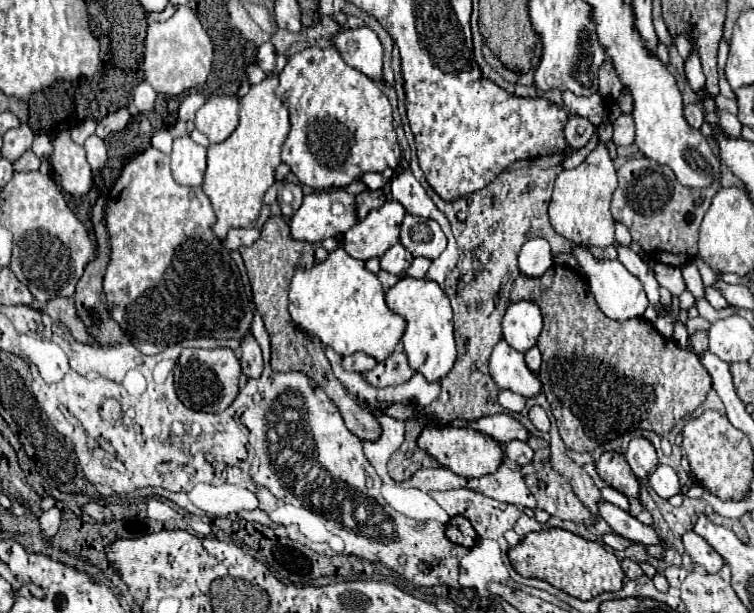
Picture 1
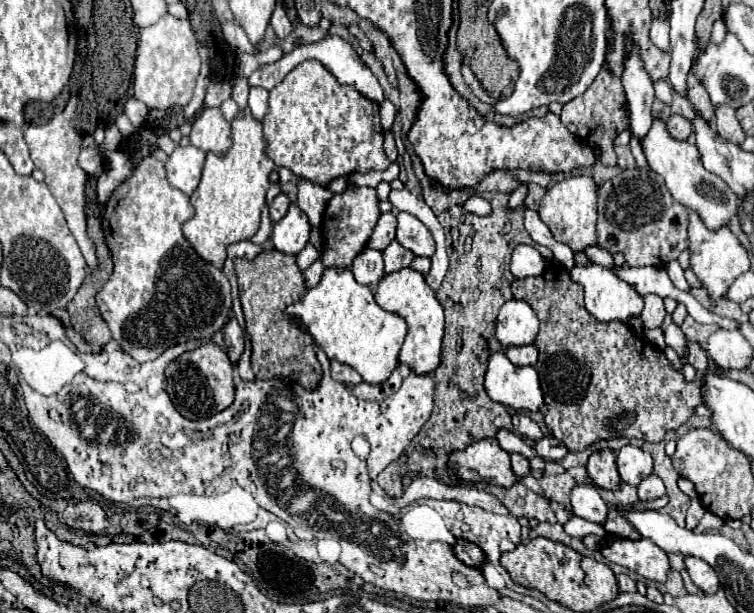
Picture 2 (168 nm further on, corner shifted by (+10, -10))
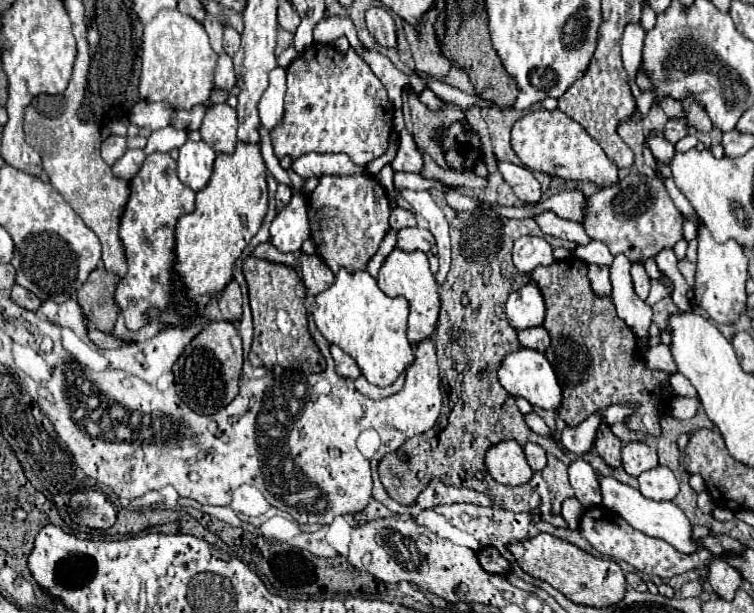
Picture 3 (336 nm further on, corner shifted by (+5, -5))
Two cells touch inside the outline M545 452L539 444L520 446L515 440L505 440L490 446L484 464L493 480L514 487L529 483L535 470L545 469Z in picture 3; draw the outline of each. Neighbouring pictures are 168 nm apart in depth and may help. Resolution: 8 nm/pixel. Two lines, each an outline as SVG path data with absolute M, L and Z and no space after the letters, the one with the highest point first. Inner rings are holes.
M515 440L490 446L485 453L484 464L491 478L504 486L527 484L534 472L527 463L523 446Z
M529 442L523 446L523 450L531 470L541 471L545 469L546 451L539 444Z

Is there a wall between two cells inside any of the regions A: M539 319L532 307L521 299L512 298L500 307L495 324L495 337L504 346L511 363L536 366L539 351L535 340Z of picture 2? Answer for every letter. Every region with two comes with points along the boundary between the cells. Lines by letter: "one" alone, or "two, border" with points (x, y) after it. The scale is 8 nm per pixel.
A: two, border (534, 342), (511, 344), (504, 349)

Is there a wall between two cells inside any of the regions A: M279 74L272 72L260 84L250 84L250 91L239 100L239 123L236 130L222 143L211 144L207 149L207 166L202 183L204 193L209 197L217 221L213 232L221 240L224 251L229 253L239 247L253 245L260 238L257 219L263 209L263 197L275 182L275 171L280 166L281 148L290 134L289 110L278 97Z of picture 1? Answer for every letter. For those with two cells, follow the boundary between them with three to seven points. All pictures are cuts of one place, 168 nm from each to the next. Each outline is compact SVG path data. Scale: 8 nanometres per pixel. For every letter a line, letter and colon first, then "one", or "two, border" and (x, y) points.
A: two, border (255, 225), (231, 228), (225, 234), (222, 243)

